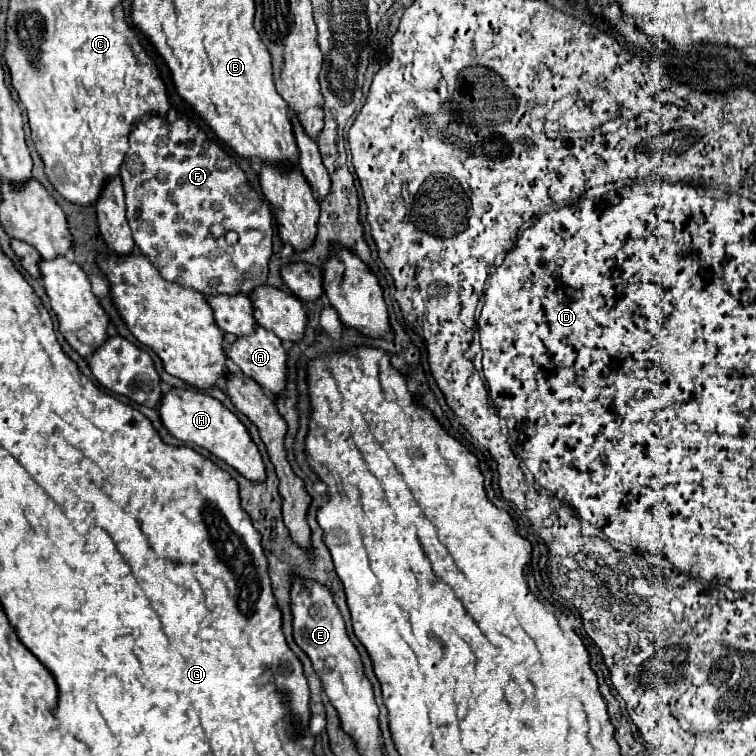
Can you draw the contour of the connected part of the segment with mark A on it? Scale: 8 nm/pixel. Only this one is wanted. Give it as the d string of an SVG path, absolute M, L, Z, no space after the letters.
M257 326L257 330L253 334L241 336L233 346L229 346L227 354L249 378L253 378L261 388L265 388L273 396L281 396L285 392L285 386L287 386L287 352L285 352L281 340L273 332Z

